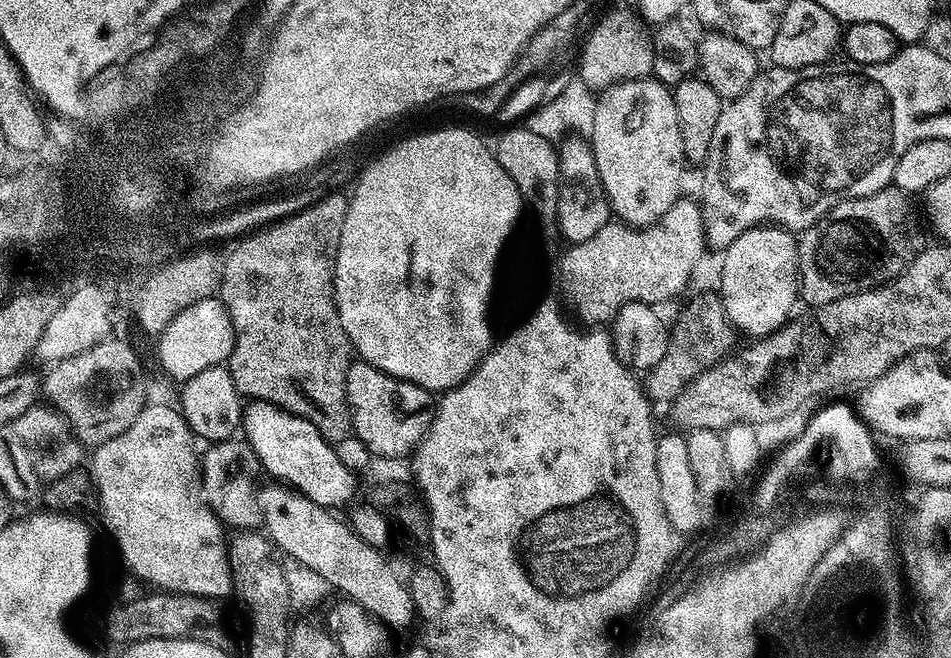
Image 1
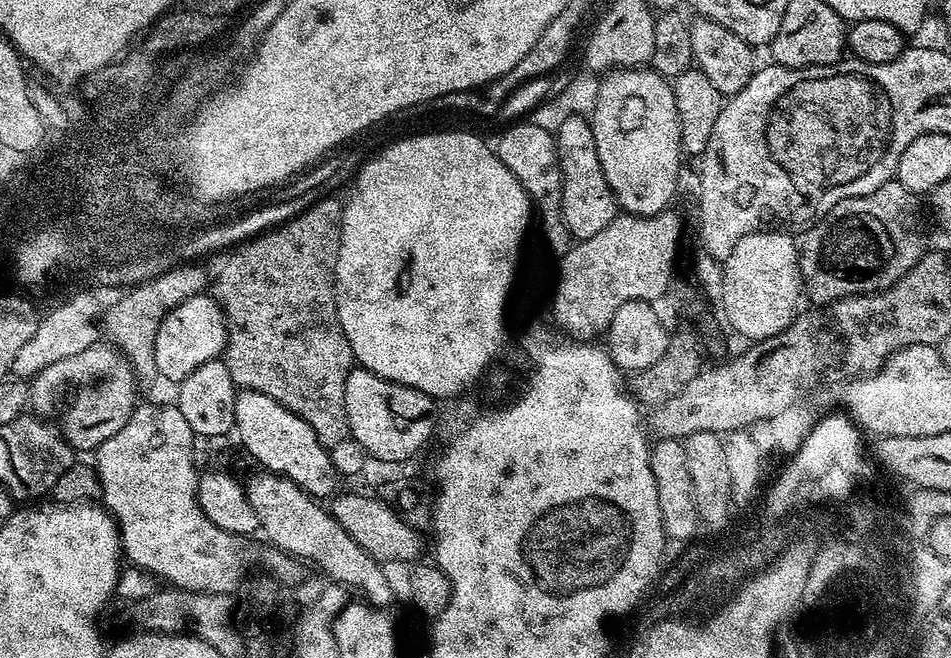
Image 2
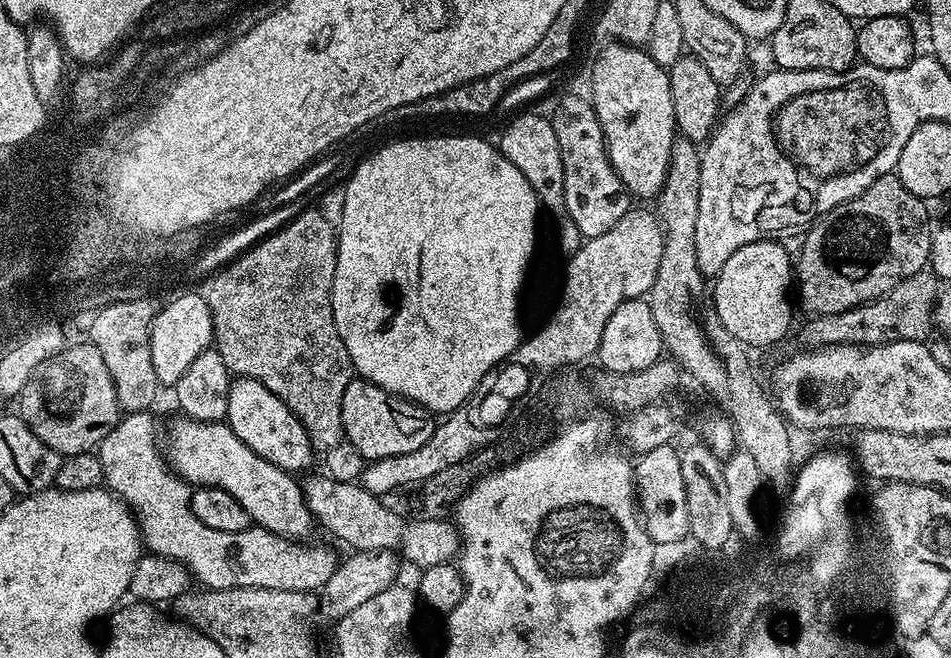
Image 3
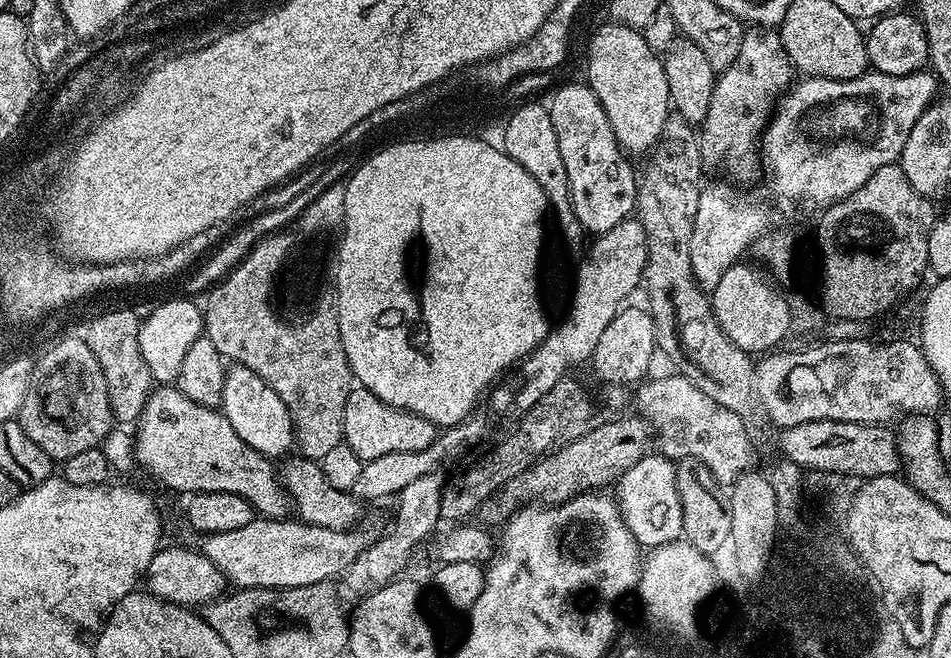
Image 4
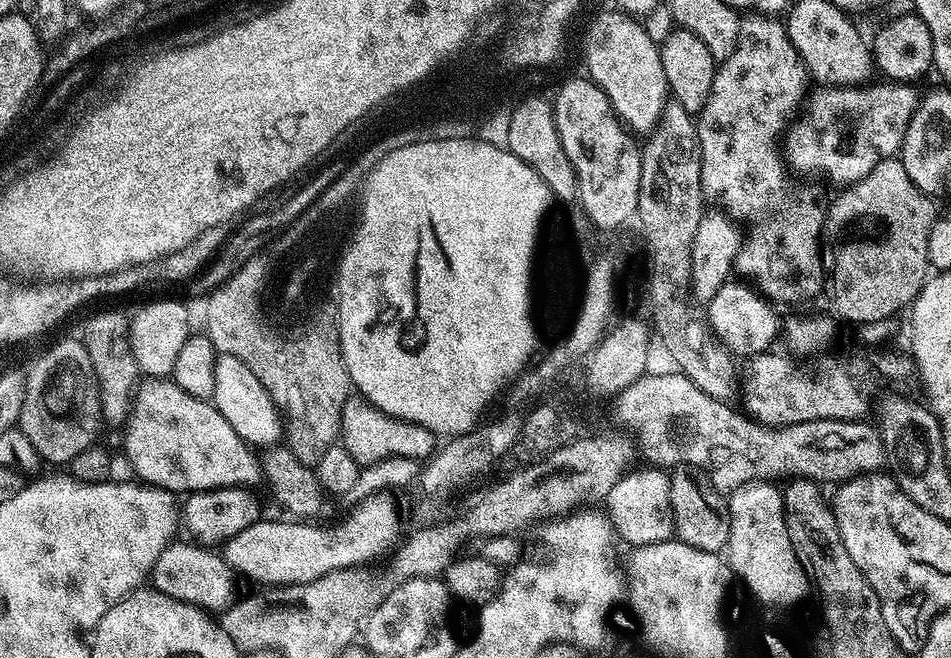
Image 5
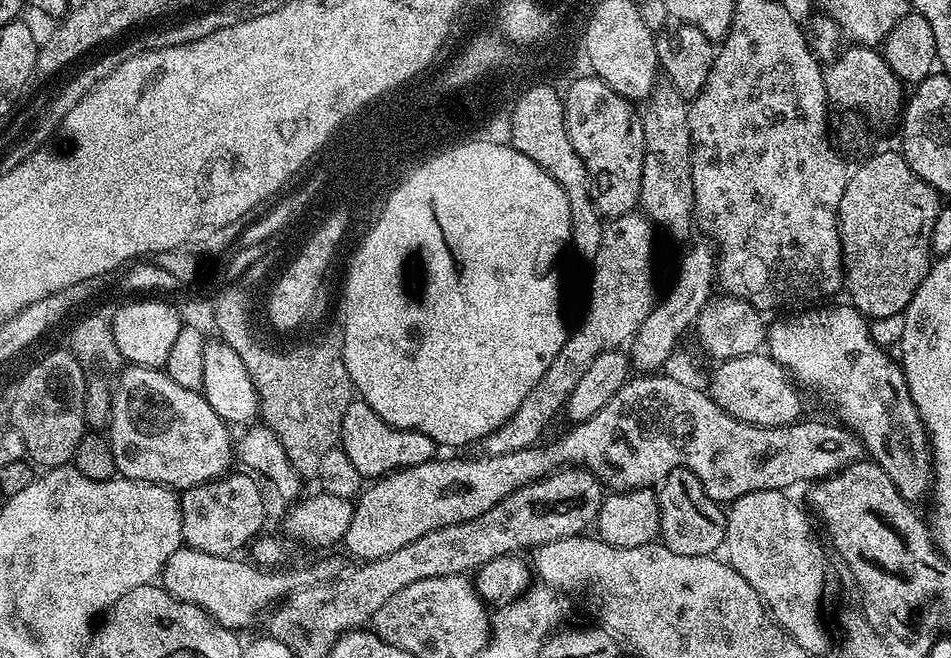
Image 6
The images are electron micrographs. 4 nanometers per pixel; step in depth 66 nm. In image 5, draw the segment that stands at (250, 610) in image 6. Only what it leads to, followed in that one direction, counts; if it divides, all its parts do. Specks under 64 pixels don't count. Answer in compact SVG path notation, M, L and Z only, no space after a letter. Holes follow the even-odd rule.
M195 542L169 544L162 554L158 554L158 562L150 573L151 587L157 588L162 594L166 594L175 600L181 600L187 604L194 604L205 610L223 610L233 603L232 578L234 572L229 568L223 555L214 553L207 547Z

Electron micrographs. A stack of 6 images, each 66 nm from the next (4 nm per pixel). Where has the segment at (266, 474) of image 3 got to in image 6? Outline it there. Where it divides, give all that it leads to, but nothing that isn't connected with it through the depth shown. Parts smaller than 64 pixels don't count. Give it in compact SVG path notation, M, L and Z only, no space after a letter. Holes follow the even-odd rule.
M133 364L125 367L118 377L118 383L115 385L112 393L112 415L108 418L108 427L106 435L110 446L114 450L114 462L116 463L117 473L125 480L145 480L147 484L164 484L173 490L183 490L193 488L199 484L205 484L211 480L216 480L225 475L234 464L234 436L231 436L229 425L224 423L221 416L206 402L206 398L200 392L186 390L186 386L178 386L174 378L170 378L168 373L158 368L147 368Z

